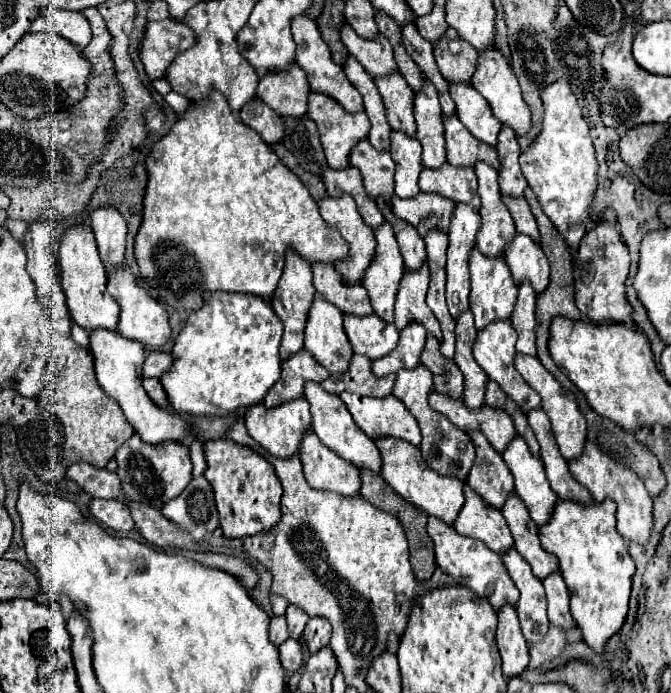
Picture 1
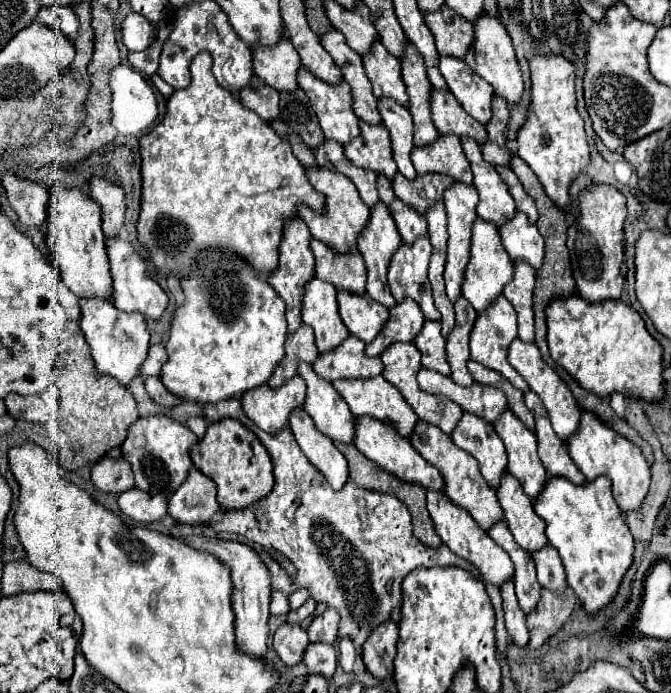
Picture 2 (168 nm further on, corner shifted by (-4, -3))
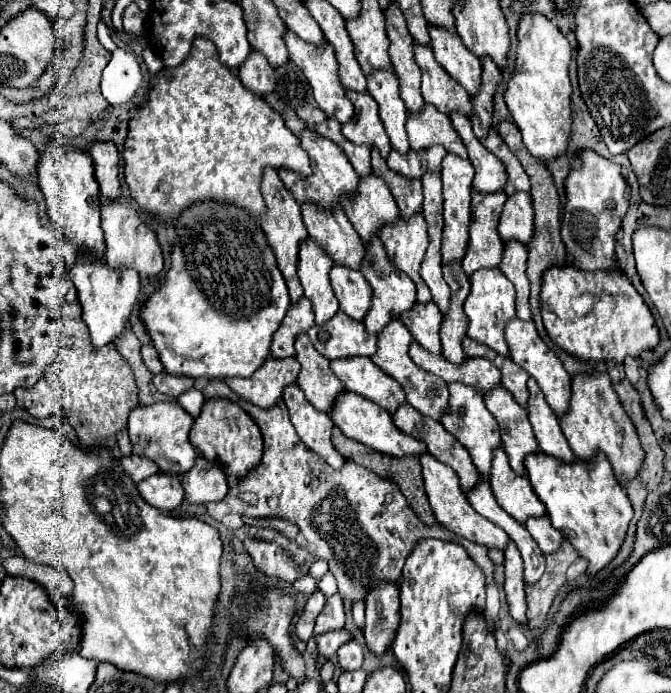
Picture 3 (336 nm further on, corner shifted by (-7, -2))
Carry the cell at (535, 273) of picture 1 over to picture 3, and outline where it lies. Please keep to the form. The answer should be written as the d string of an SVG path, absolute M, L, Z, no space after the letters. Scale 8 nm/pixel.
M516 192L510 196L502 208L498 234L504 242L522 242L530 244L534 238L534 208L530 194Z

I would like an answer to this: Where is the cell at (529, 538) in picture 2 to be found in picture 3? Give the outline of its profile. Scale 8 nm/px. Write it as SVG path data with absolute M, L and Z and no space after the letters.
M496 450L492 460L492 472L490 472L490 488L498 504L522 526L528 518L544 518L546 510L540 498L536 498L528 476L518 476L512 472L508 456L500 450Z

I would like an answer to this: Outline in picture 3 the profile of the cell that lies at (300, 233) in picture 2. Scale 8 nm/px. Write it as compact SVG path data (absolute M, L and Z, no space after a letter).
M268 168L264 170L264 178L262 178L262 196L266 202L266 214L262 218L262 230L268 238L268 244L276 256L276 264L278 270L282 270L282 276L286 280L286 286L290 290L290 300L292 304L296 304L302 298L302 286L296 274L298 268L298 248L302 246L302 242L308 238L308 232L304 230L304 222L302 222L302 212L300 206L296 204L296 200L292 198L292 194L284 188L284 184L278 178L278 172Z

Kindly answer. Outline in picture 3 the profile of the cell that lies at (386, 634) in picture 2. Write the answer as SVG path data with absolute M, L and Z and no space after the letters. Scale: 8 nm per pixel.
M380 584L366 598L366 646L374 656L384 656L394 642L400 622L400 598L396 584Z

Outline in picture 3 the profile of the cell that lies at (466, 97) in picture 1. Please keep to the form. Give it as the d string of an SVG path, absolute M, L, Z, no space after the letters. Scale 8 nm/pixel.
M430 26L430 40L436 62L450 78L464 86L470 96L476 96L482 84L482 64L478 58L474 58L474 54L460 42L458 34L450 34L442 28Z

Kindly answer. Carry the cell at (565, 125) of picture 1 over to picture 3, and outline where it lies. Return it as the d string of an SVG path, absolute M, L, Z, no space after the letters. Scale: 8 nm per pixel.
M526 14L518 28L516 74L506 88L506 104L532 158L546 164L566 154L572 136L572 84L568 76L572 50L564 34L542 14Z

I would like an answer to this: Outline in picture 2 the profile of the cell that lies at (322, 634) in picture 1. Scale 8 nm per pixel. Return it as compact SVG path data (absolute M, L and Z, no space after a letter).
M325 609L307 627L311 643L319 643L319 641L321 643L333 643L337 637L337 625L339 625L339 613L335 609Z

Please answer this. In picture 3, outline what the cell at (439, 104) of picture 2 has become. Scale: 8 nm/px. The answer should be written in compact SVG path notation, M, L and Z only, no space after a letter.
M414 46L416 62L422 70L422 98L426 104L436 106L444 114L460 112L466 118L472 116L472 102L468 92L456 84L434 60L434 54L430 48Z

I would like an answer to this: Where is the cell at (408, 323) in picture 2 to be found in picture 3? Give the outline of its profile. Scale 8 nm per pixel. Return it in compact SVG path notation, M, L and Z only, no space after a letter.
M372 240L370 242L372 246L366 248L366 256L362 260L362 274L368 278L372 290L374 290L374 298L372 298L372 308L368 310L366 318L364 318L364 326L368 332L372 334L378 334L380 330L384 330L384 326L392 320L400 320L400 314L402 312L408 312L412 310L412 306L416 304L416 286L414 282L400 270L396 270L386 254L384 254L384 246L380 240Z

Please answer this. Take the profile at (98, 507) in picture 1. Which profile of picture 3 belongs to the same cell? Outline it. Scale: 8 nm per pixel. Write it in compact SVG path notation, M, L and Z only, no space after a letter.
M154 474L138 484L138 492L144 498L144 502L162 512L176 510L184 500L184 488L178 476Z

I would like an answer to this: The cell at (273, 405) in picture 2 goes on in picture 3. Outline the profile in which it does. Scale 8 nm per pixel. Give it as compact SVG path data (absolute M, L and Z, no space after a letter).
M268 358L264 366L252 374L252 378L230 378L226 384L246 402L268 410L282 400L288 386L296 384L300 374L298 360L274 360Z

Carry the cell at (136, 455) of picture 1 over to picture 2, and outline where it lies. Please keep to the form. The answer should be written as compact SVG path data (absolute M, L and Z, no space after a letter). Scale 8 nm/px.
M149 415L149 417L141 417L133 423L127 439L121 445L121 451L123 451L123 457L131 465L137 487L141 491L147 491L151 495L163 493L163 495L171 497L189 473L189 467L191 467L189 449L191 449L191 445L195 445L195 441L197 441L197 435L183 423L179 423L167 415Z

